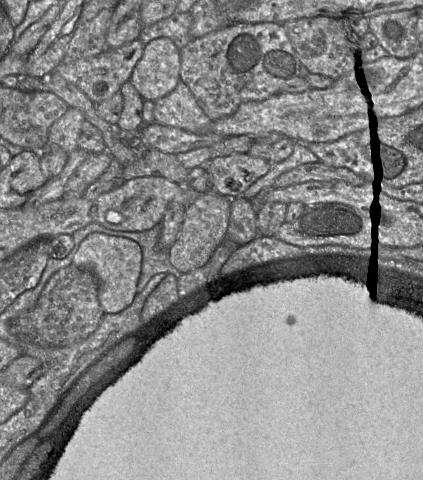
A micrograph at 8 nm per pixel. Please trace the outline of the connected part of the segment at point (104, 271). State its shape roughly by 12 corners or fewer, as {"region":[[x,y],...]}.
{"region":[[104,233],[81,241],[72,264],[97,278],[105,314],[137,294],[142,252]]}

